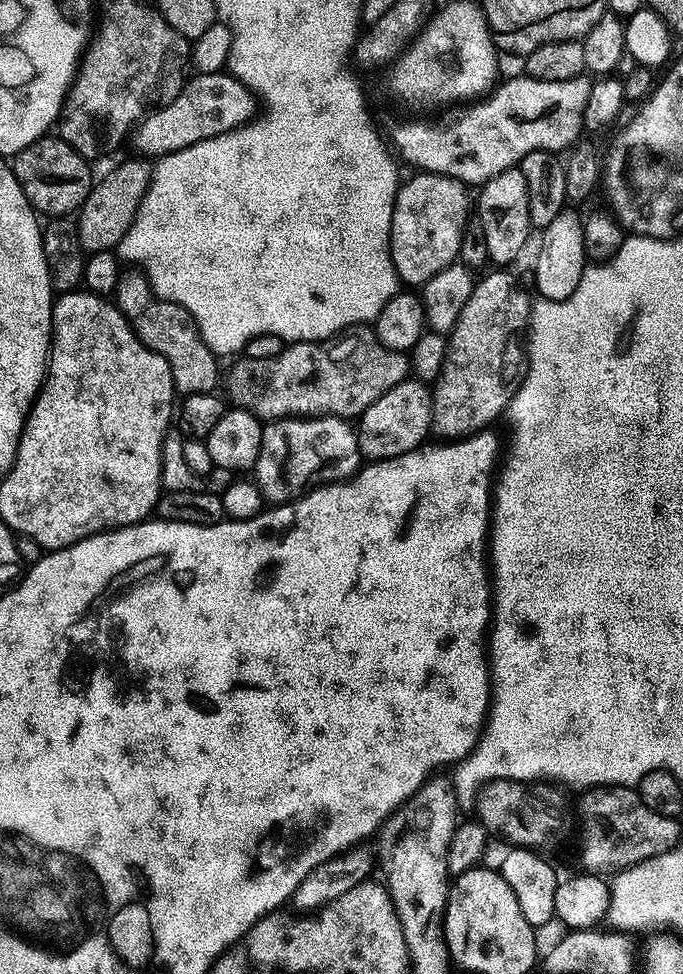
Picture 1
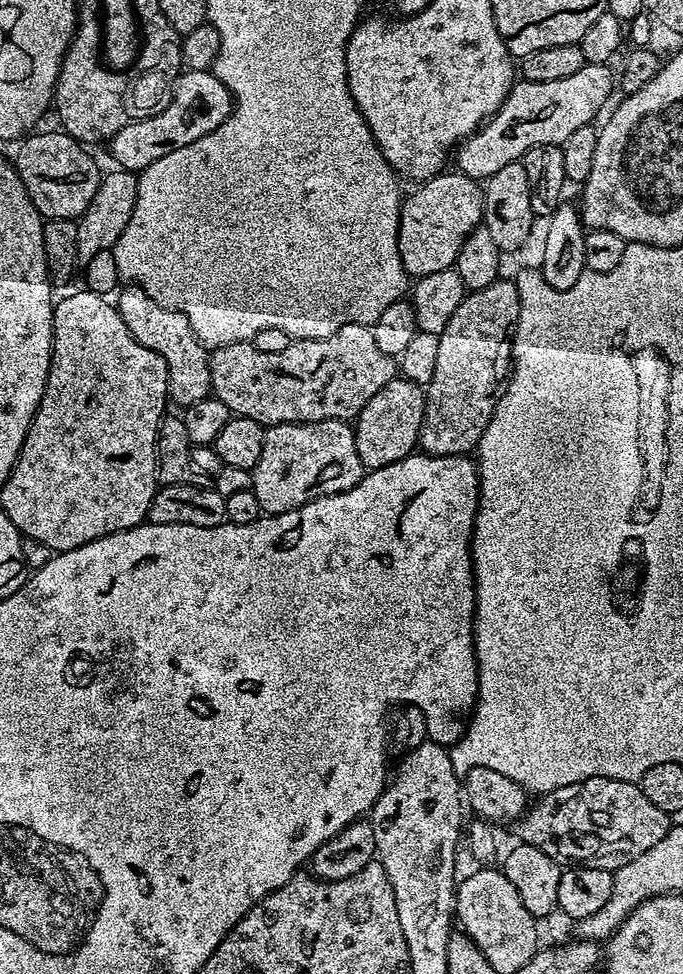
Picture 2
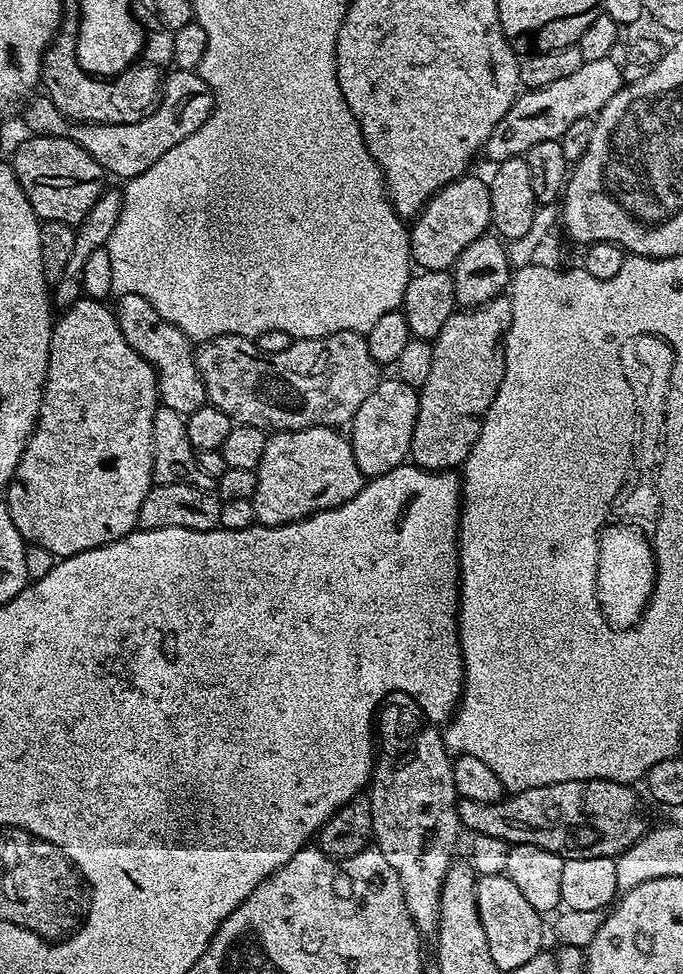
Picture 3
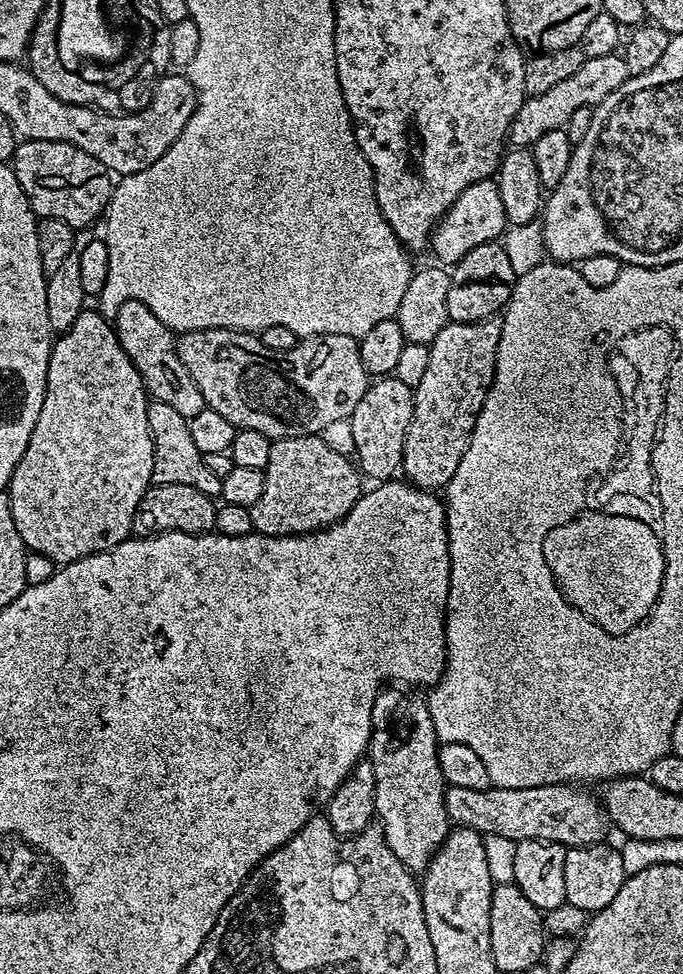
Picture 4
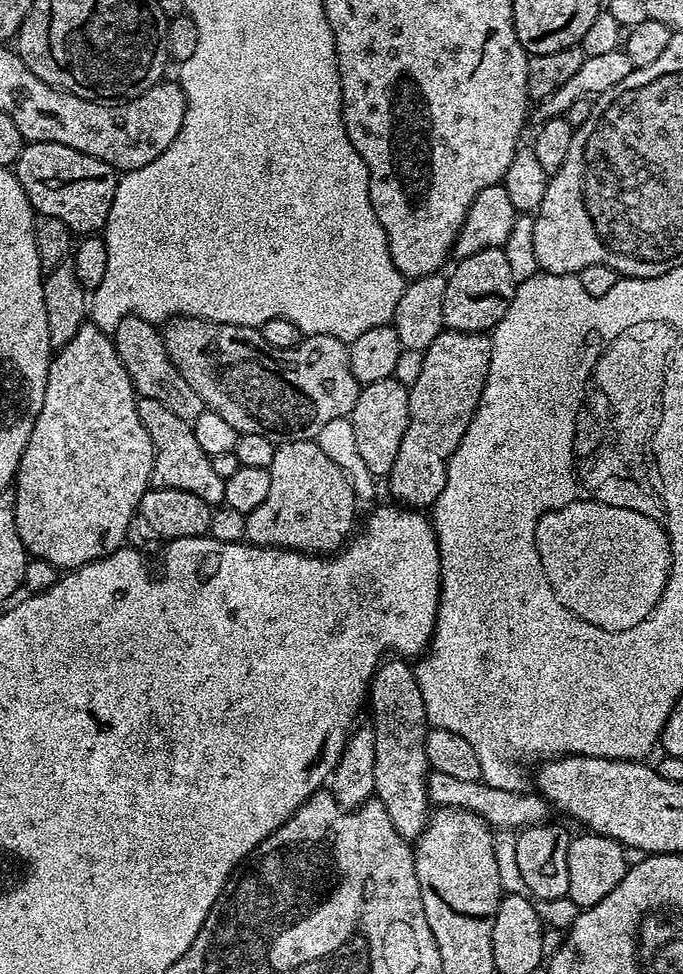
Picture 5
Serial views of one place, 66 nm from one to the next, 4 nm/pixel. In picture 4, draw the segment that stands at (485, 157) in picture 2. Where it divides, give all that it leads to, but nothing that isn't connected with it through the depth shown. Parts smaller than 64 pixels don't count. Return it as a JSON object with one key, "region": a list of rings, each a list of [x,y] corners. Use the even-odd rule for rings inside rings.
{"region":[[[613,54],[602,58],[585,59],[582,66],[578,66],[578,71],[570,74],[570,78],[564,79],[563,82],[558,82],[558,86],[546,90],[546,94],[541,96],[528,96],[525,99],[518,114],[514,114],[514,122],[508,131],[507,143],[514,148],[529,147],[534,142],[538,142],[538,138],[542,138],[546,130],[565,127],[574,110],[592,108],[601,104],[607,96],[614,94],[614,90],[618,90],[618,86],[622,86],[622,82],[626,82],[628,77],[629,72],[623,55]]]}

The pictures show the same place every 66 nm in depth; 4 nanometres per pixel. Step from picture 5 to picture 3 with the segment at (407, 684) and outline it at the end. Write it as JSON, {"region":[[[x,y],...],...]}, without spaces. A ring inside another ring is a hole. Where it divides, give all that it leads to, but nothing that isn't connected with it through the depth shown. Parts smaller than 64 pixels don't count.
{"region":[[[392,692],[386,697],[378,709],[374,732],[378,737],[370,781],[374,844],[398,874],[406,910],[414,926],[421,934],[432,934],[440,922],[440,891],[448,869],[454,864],[452,851],[456,848],[456,835],[462,832],[456,813],[458,797],[452,773],[453,757],[444,744],[441,729],[425,718],[420,705],[405,692]]]}

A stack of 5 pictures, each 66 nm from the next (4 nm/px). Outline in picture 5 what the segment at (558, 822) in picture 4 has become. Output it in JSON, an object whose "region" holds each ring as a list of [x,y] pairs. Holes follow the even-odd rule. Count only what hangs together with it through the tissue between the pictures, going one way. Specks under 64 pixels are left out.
{"region":[[[434,771],[428,773],[428,799],[441,808],[461,808],[480,815],[493,830],[519,830],[543,824],[549,819],[548,812],[550,813],[548,801],[535,791],[494,790],[494,786],[484,783],[481,779],[465,782],[463,778],[454,778],[450,774]]]}

